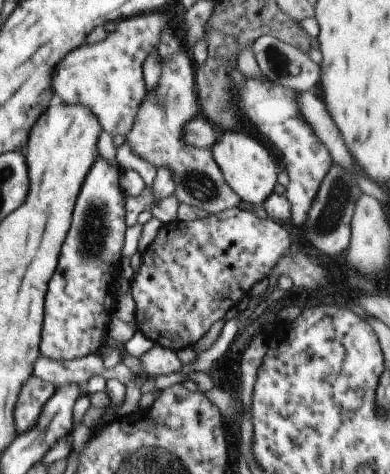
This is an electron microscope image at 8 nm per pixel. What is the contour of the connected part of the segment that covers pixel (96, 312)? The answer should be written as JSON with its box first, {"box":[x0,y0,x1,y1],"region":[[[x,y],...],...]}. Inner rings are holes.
{"box":[39,156,128,361],"region":[[[98,156],[83,181],[72,213],[69,233],[59,254],[57,271],[49,281],[45,297],[45,313],[40,337],[39,355],[53,361],[71,361],[97,354],[107,339],[107,323],[113,315],[113,305],[119,294],[119,267],[128,226],[125,221],[125,201],[128,196],[119,183],[120,167]]]}

